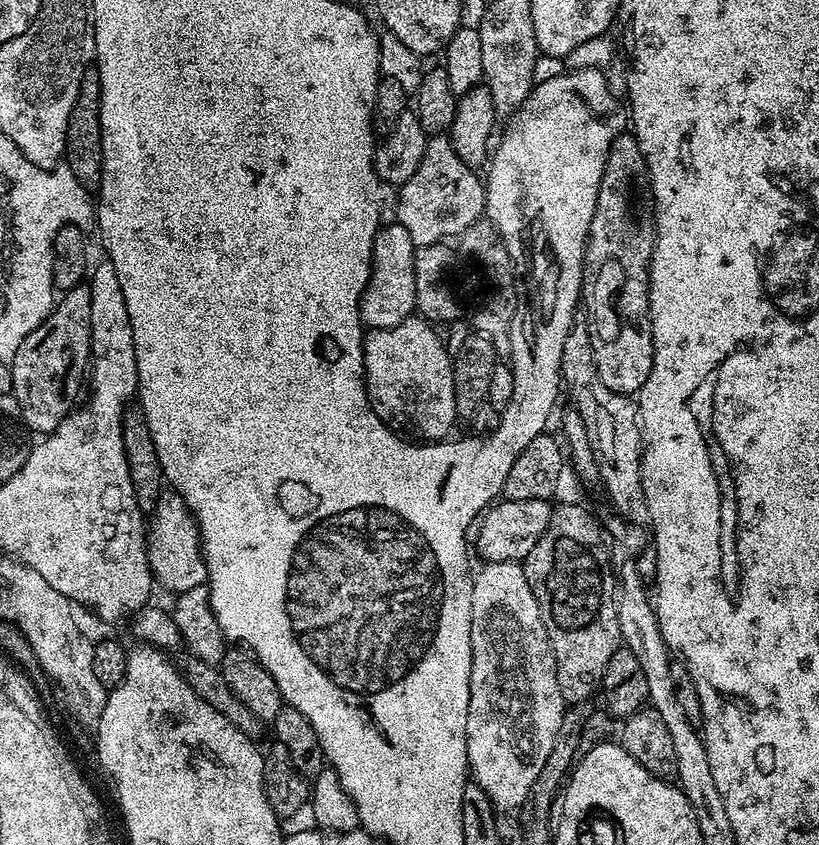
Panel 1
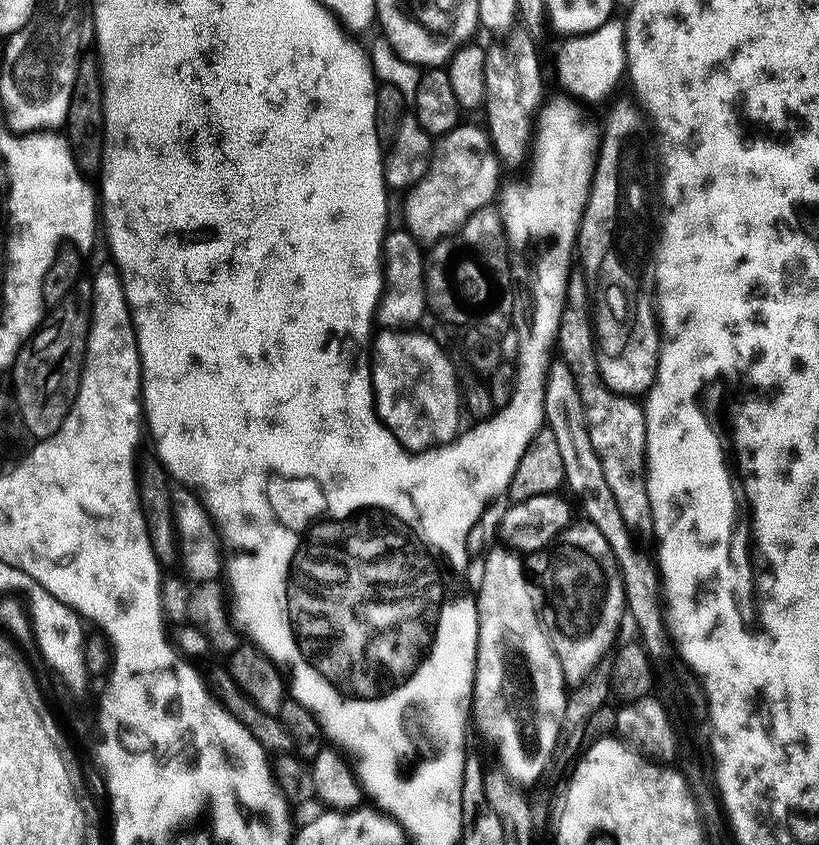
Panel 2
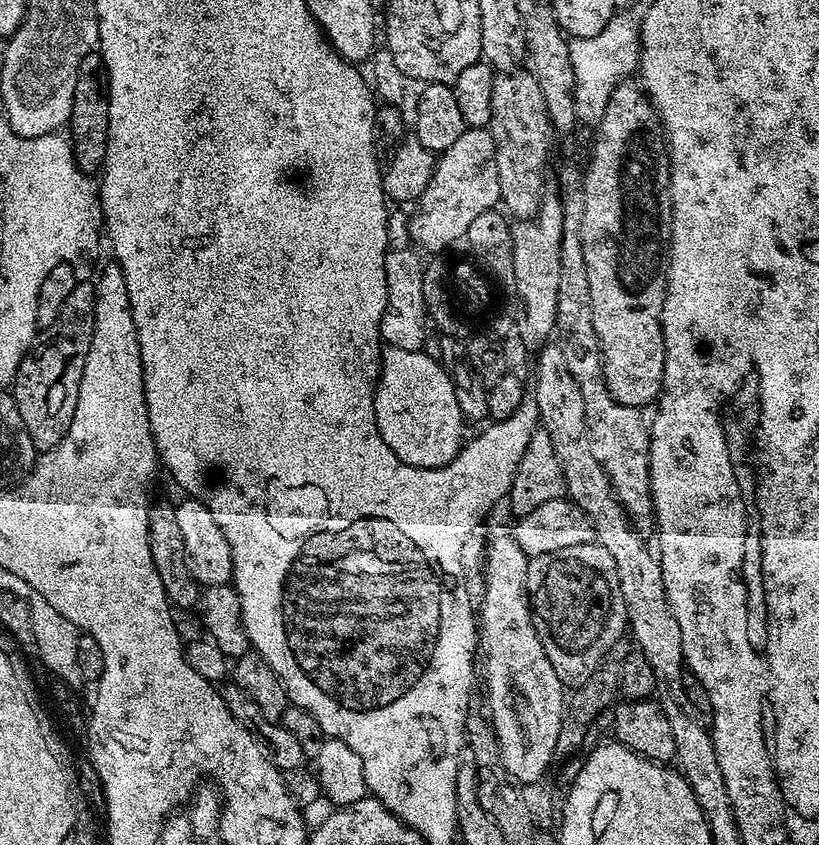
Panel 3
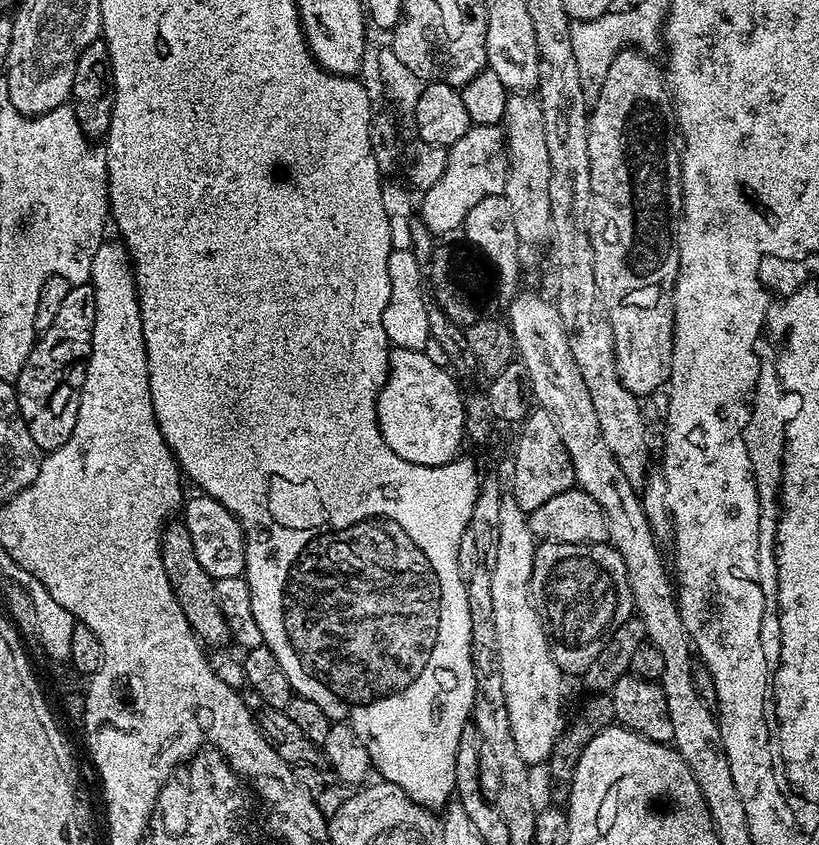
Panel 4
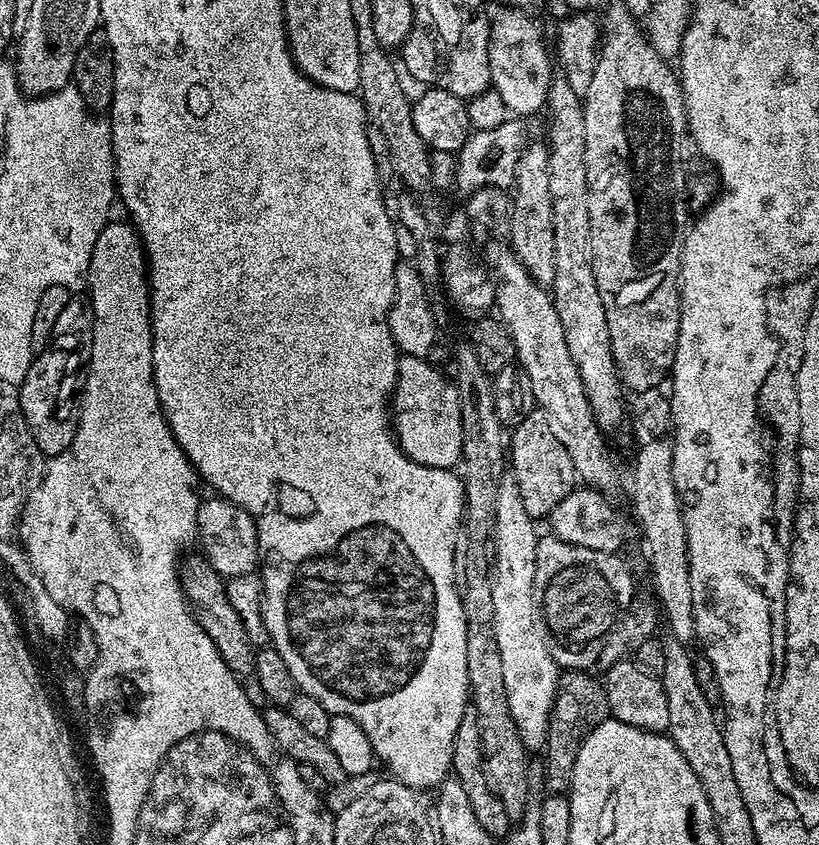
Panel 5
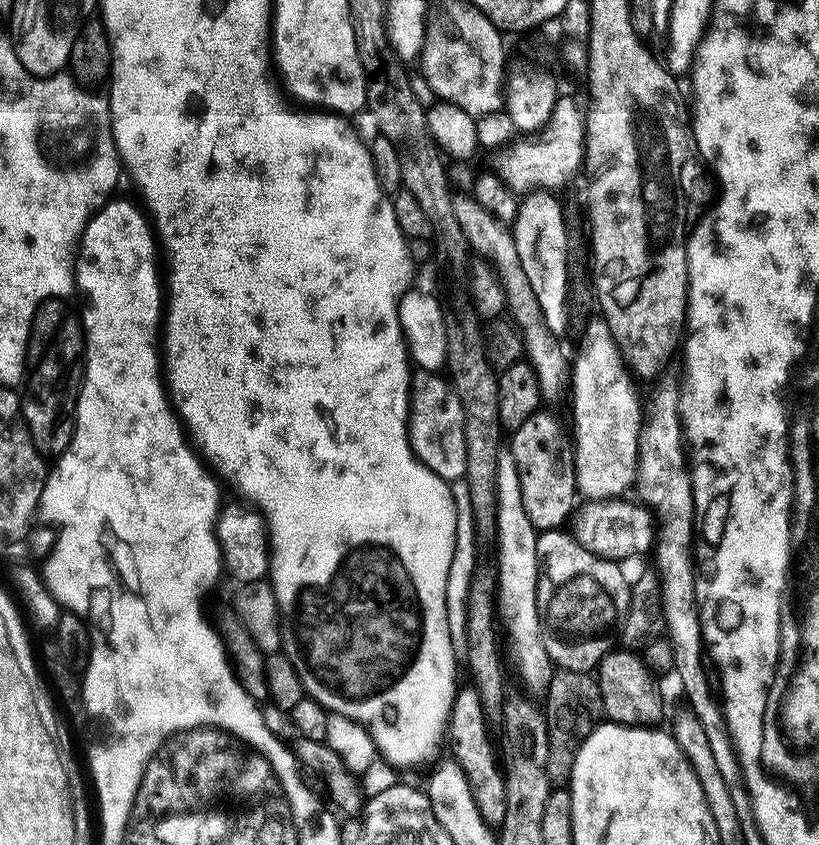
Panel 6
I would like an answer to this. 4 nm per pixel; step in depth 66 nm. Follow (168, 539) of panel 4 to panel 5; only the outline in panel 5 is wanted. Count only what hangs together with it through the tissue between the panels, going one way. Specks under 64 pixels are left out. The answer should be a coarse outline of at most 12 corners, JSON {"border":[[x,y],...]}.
{"border":[[203,555],[178,568],[188,611],[237,680],[256,674],[254,645]]}

